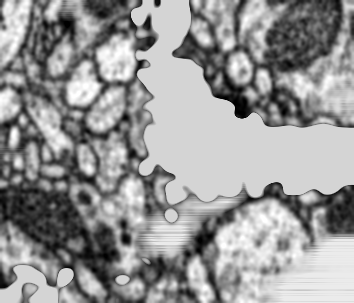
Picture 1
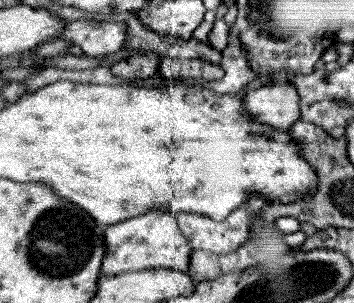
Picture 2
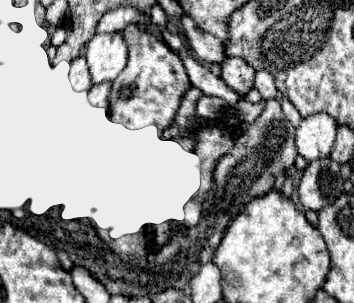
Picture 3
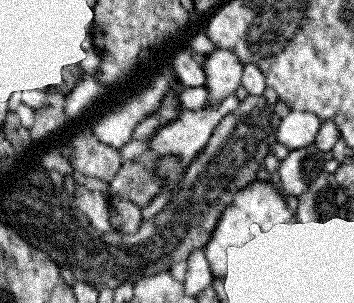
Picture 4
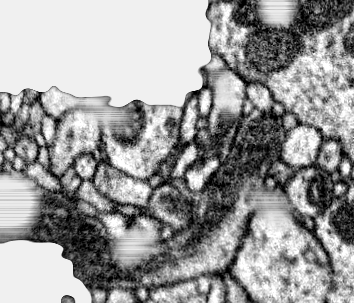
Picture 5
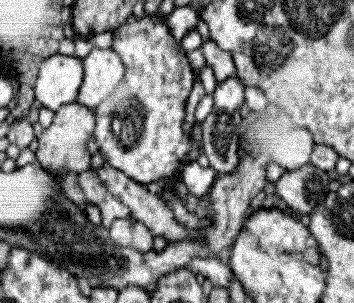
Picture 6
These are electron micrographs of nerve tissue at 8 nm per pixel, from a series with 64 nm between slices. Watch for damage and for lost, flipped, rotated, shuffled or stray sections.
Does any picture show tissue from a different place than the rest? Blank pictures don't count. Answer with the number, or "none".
2

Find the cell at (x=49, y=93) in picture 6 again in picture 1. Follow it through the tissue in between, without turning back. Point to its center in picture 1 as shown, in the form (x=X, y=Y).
(x=79, y=91)

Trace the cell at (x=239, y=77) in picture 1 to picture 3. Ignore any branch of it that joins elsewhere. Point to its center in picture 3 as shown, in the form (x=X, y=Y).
(x=238, y=75)

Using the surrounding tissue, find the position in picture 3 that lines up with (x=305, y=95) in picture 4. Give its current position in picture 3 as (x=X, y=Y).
(x=314, y=103)

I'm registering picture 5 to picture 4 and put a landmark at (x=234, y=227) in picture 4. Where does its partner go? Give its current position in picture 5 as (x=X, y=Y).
(x=249, y=245)

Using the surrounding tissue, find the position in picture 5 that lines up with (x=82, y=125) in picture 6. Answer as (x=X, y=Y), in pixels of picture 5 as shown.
(x=82, y=133)

